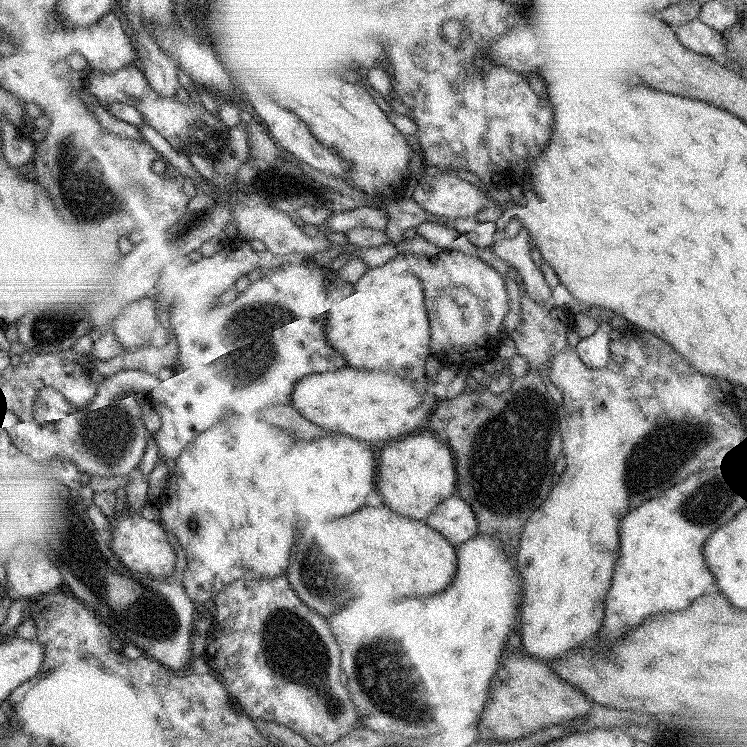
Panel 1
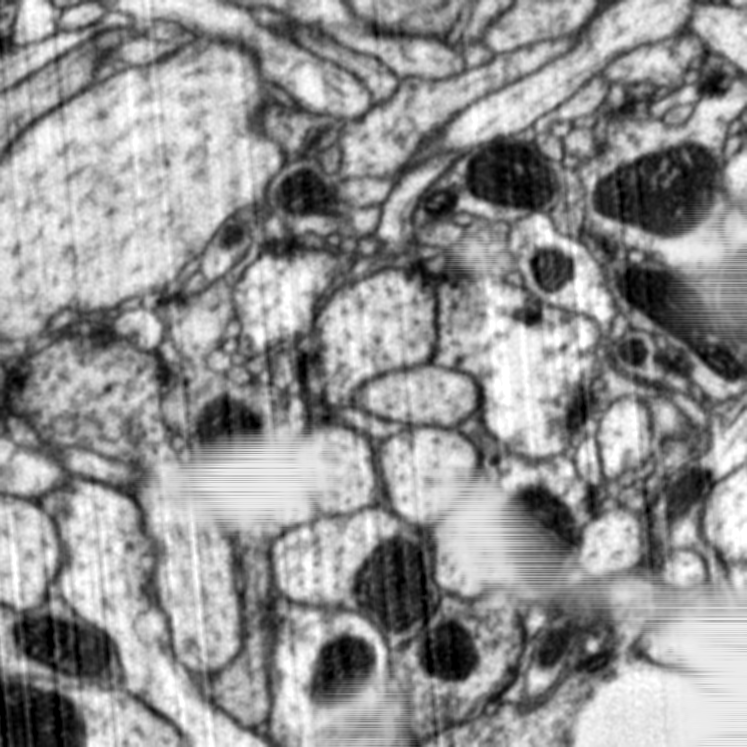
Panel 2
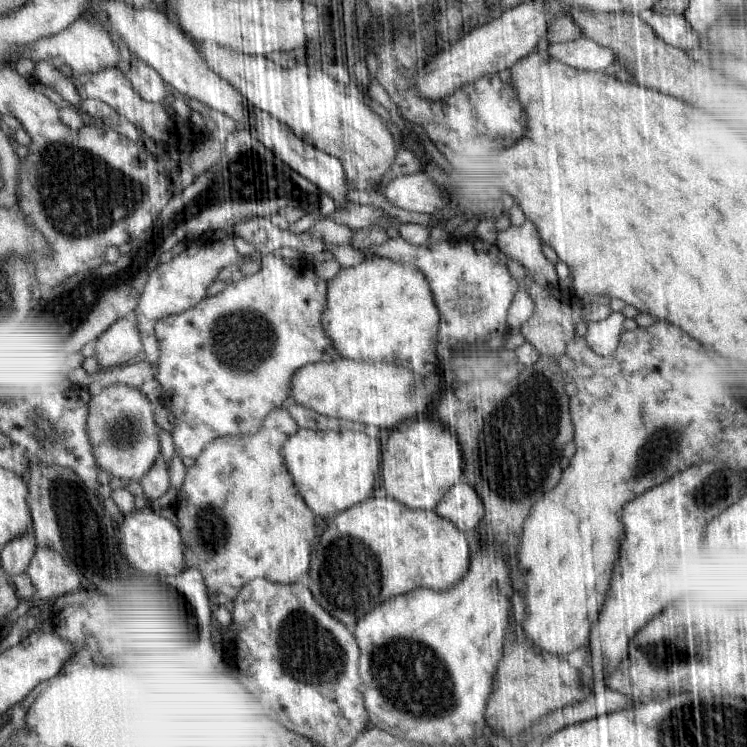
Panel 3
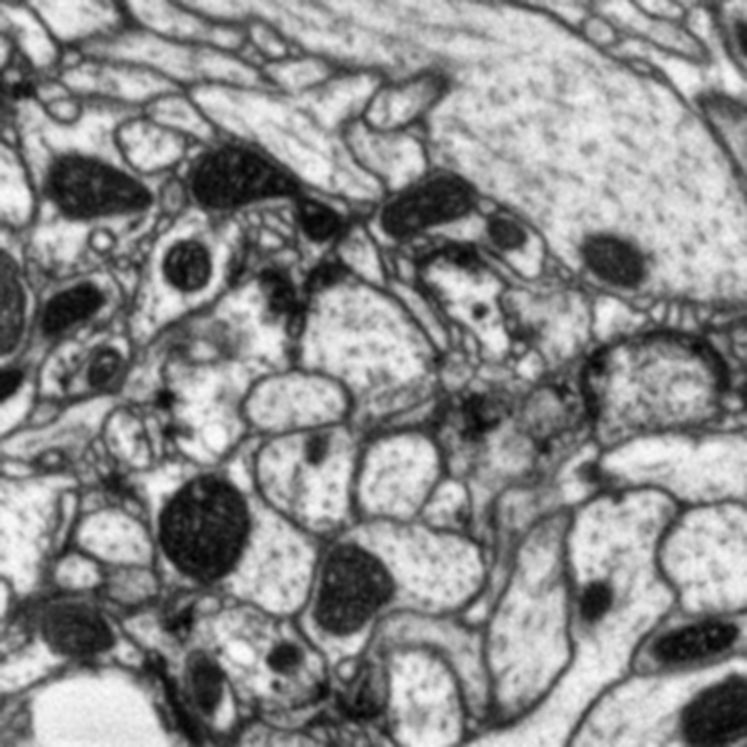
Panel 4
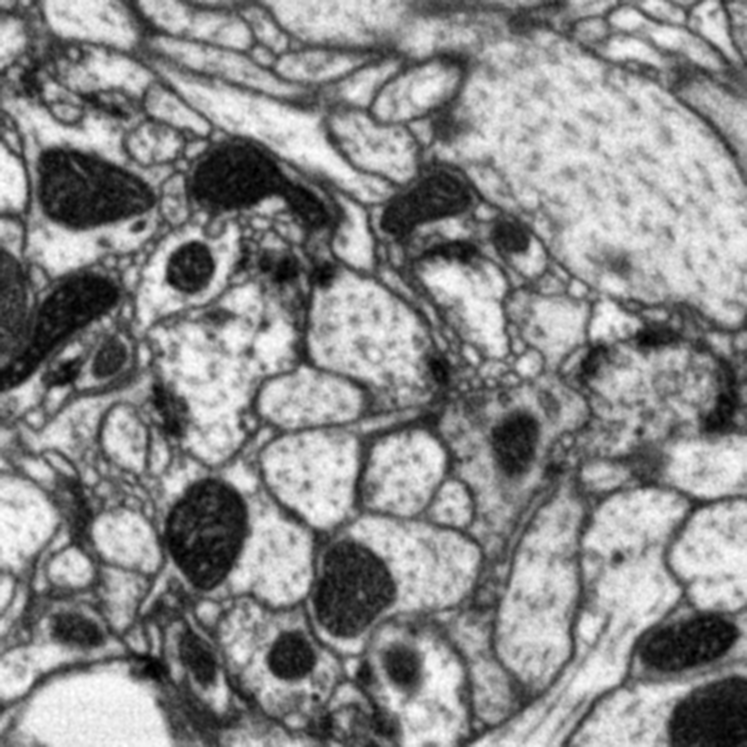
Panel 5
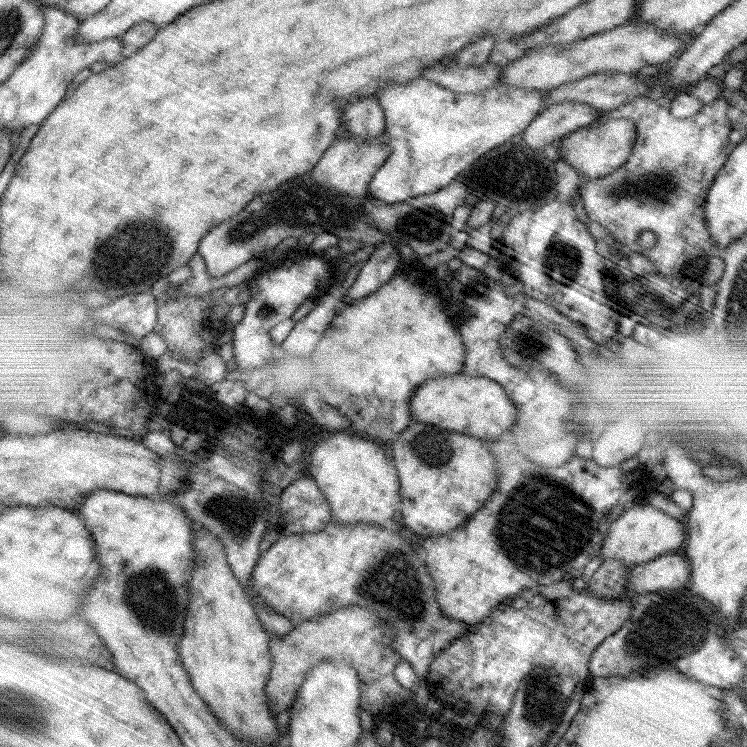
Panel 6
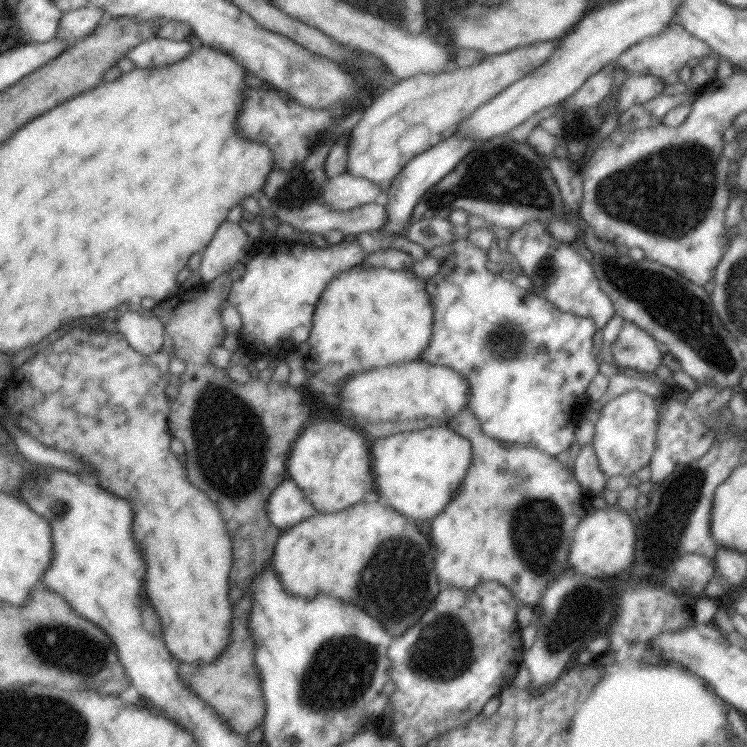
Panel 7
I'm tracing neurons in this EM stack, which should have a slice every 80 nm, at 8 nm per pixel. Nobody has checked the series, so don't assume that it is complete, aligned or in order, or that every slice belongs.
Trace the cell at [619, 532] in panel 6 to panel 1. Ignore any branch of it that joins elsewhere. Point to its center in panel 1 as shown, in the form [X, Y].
[142, 546]

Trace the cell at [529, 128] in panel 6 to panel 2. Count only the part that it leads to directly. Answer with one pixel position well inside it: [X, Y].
[585, 101]

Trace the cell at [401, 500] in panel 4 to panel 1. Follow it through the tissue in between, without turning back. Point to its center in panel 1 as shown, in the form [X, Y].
[414, 475]

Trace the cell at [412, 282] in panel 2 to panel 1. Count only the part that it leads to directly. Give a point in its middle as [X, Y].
[378, 320]

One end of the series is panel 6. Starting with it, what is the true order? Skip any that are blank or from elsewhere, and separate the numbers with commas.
6, 4, 5, 2, 7, 3, 1

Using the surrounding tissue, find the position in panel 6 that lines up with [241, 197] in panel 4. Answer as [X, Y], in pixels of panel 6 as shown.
[505, 197]

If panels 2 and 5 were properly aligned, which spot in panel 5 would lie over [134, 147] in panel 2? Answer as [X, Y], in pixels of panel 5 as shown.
[612, 147]

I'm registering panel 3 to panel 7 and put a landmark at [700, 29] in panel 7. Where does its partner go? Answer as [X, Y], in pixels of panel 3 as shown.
[46, 29]

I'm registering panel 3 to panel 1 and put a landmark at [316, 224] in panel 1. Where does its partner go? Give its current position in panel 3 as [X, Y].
[297, 222]

